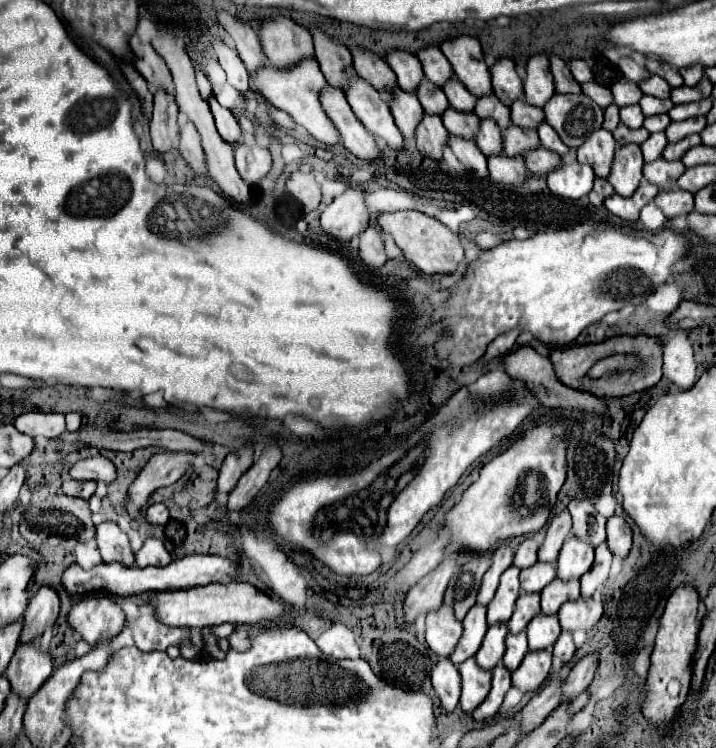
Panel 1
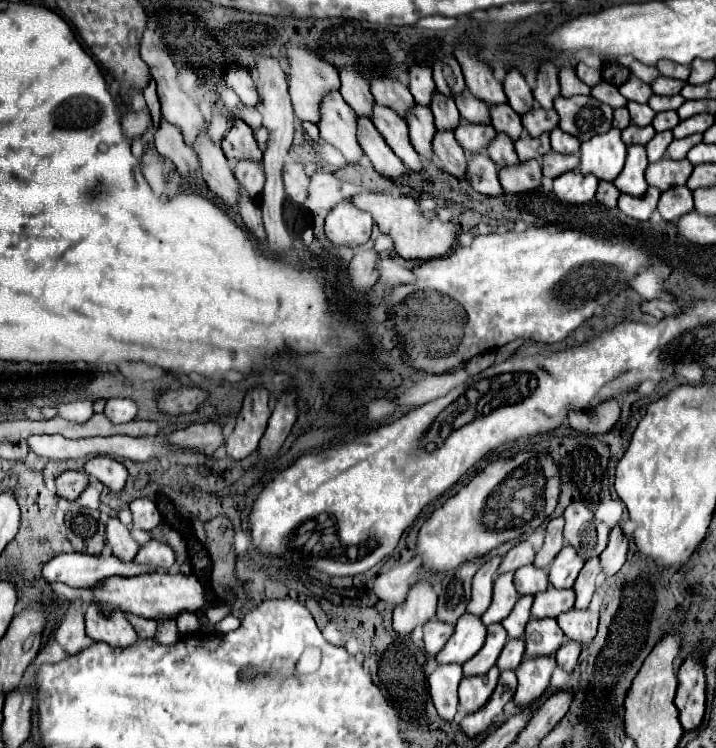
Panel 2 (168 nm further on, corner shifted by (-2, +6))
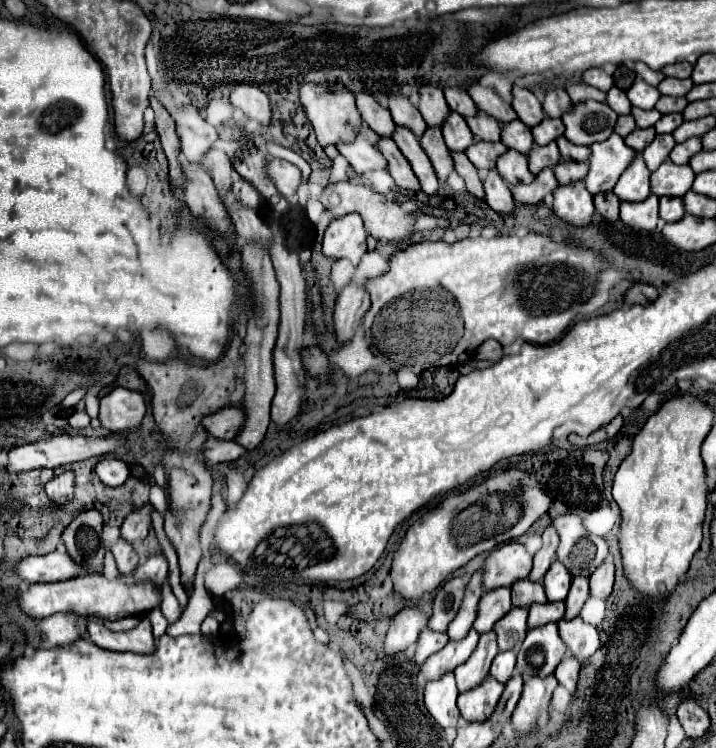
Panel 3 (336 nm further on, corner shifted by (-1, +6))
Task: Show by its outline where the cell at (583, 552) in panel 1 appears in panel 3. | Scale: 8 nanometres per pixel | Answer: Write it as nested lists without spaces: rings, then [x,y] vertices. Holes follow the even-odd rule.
[[[556,560],[544,576],[544,588],[546,588],[548,602],[566,600],[566,594],[570,590],[570,582],[572,582],[570,572],[566,572],[566,566],[560,560]]]

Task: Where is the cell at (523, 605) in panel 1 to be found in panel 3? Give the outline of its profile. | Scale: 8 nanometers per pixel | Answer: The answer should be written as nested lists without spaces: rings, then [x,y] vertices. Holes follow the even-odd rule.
[[[512,608],[498,624],[494,626],[498,634],[498,648],[500,650],[518,650],[524,636],[526,636],[526,618],[528,608]]]

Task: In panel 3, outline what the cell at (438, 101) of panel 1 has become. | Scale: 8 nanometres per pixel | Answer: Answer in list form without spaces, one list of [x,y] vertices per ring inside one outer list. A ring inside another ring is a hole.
[[[452,110],[446,116],[446,120],[442,122],[442,134],[444,134],[446,146],[454,152],[464,152],[474,142],[474,136],[472,136],[466,120],[462,116],[458,116],[458,112],[452,112]]]

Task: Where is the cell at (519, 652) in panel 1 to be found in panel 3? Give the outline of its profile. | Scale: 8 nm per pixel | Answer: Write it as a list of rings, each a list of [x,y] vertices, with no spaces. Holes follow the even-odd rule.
[[[506,650],[506,652],[500,652],[494,662],[492,662],[492,668],[490,668],[490,676],[494,676],[498,682],[506,682],[512,672],[514,672],[514,664],[516,664],[516,652],[514,650]]]

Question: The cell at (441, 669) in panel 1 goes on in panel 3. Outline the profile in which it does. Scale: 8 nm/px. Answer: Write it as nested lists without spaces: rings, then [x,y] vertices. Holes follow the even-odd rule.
[[[446,672],[442,678],[430,680],[426,684],[426,690],[424,690],[426,708],[442,728],[456,726],[460,718],[456,698],[458,698],[458,688],[452,672]]]

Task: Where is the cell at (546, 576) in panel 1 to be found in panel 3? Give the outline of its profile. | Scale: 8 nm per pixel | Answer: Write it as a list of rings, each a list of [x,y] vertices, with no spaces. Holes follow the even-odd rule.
[[[522,578],[522,580],[516,580],[512,584],[512,604],[514,606],[524,606],[528,608],[530,604],[544,604],[546,602],[546,592],[544,592],[544,586],[538,584],[538,582],[532,582],[530,578]]]

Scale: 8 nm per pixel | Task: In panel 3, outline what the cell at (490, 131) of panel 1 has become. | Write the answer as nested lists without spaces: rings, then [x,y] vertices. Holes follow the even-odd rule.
[[[506,150],[496,160],[496,168],[498,168],[498,172],[502,174],[502,178],[510,186],[516,186],[520,182],[530,184],[534,180],[534,174],[528,172],[528,160],[526,160],[526,156],[522,156],[520,152],[514,152],[514,150]]]

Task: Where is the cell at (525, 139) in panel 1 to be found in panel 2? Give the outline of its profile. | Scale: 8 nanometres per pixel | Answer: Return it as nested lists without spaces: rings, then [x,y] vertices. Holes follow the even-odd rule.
[[[543,134],[539,138],[531,138],[531,136],[521,136],[515,142],[515,150],[519,154],[519,160],[533,160],[533,158],[541,158],[547,152],[551,152],[551,144],[549,144],[549,134]]]

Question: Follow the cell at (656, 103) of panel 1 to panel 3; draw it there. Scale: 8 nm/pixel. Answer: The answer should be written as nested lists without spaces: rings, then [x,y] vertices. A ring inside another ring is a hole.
[[[660,96],[656,102],[656,110],[660,114],[672,114],[672,112],[682,112],[686,108],[688,100],[686,98],[674,98],[674,96]]]

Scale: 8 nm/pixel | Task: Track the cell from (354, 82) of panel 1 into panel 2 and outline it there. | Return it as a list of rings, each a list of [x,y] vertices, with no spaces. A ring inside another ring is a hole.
[[[375,104],[371,120],[373,120],[375,128],[381,132],[381,136],[387,140],[391,150],[403,160],[403,164],[411,172],[419,172],[421,170],[421,160],[419,160],[419,154],[411,146],[409,128],[407,128],[405,118],[397,116],[393,110],[389,110],[385,106]]]

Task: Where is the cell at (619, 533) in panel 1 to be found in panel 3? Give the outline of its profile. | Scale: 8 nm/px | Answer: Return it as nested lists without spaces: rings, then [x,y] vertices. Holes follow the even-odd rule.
[[[608,556],[590,576],[590,594],[598,598],[608,598],[608,594],[612,592],[612,584],[614,584],[614,562],[612,556]]]

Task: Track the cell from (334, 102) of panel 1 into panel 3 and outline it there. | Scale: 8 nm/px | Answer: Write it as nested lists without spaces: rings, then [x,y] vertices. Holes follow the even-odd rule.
[[[380,136],[380,140],[378,140],[378,150],[380,150],[382,156],[386,158],[386,162],[388,162],[388,172],[390,172],[390,176],[394,178],[394,182],[396,182],[398,188],[404,188],[404,190],[420,190],[418,178],[414,176],[408,160],[402,156],[402,152],[398,150],[398,146],[394,144],[392,138]]]

